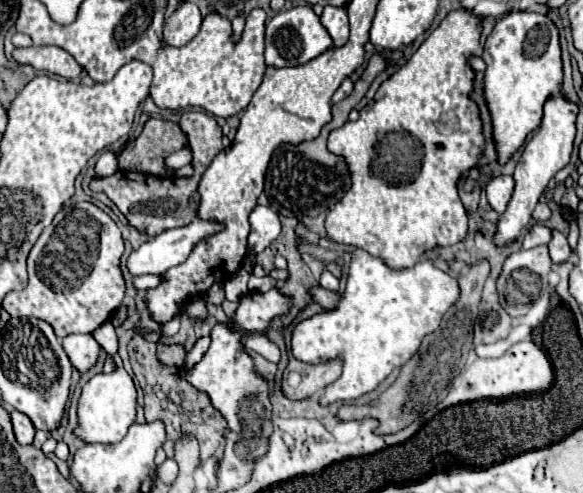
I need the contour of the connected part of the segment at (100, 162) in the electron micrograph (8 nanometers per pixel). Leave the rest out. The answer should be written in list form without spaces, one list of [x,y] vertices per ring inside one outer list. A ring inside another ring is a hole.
[[[103,152],[95,164],[95,178],[105,178],[117,172],[117,154]]]

